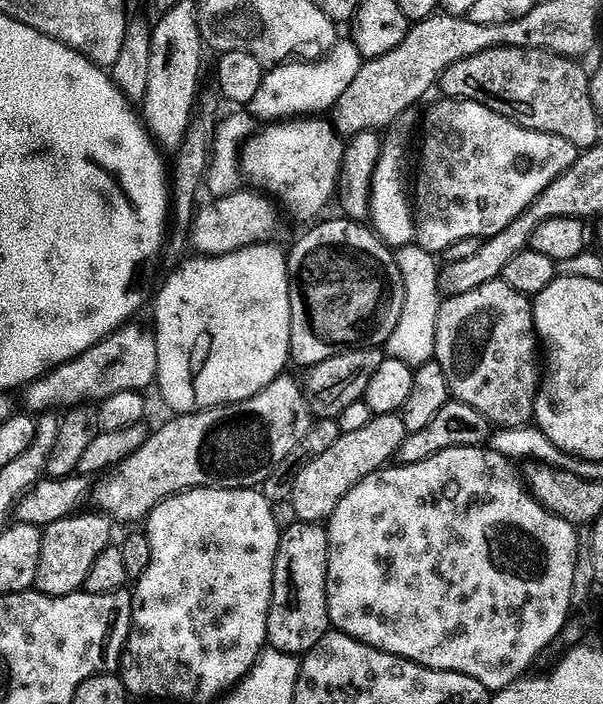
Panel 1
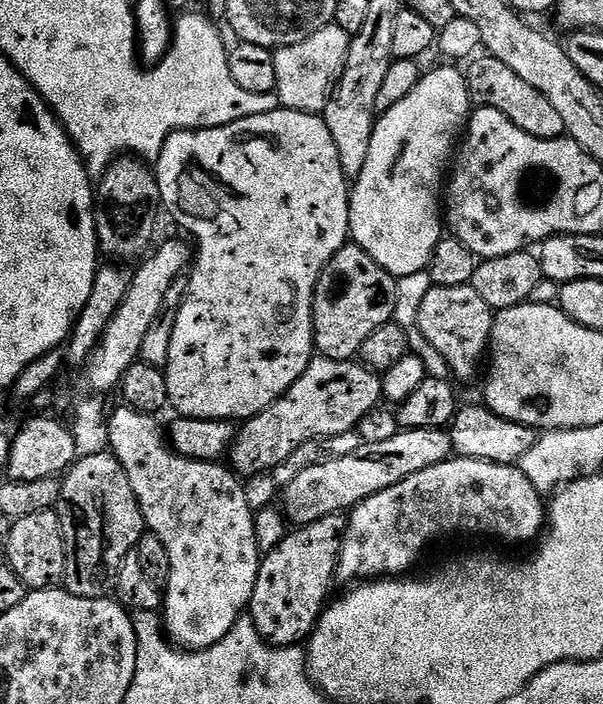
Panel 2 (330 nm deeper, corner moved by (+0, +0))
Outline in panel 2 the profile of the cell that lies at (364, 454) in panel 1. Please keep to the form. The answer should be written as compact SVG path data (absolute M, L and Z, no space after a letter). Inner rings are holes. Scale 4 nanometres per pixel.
M445 429L401 430L387 442L364 444L358 451L346 458L334 458L322 462L318 466L310 466L310 470L302 470L302 474L298 474L298 478L294 478L294 482L290 482L282 490L283 515L289 525L303 526L318 522L322 518L351 513L352 509L366 498L370 498L382 490L390 490L390 486L398 486L398 482L410 478L430 466L438 466L443 460L449 459L453 452L452 437Z

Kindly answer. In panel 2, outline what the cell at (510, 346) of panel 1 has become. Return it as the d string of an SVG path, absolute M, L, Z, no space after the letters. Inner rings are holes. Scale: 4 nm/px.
M471 284L449 288L434 286L428 291L420 307L418 327L426 342L430 342L430 346L434 346L434 350L438 350L442 358L446 358L449 373L457 381L472 380L476 376L476 367L479 366L480 359L483 356L485 359L489 351L493 319L493 308L486 306L485 300Z

